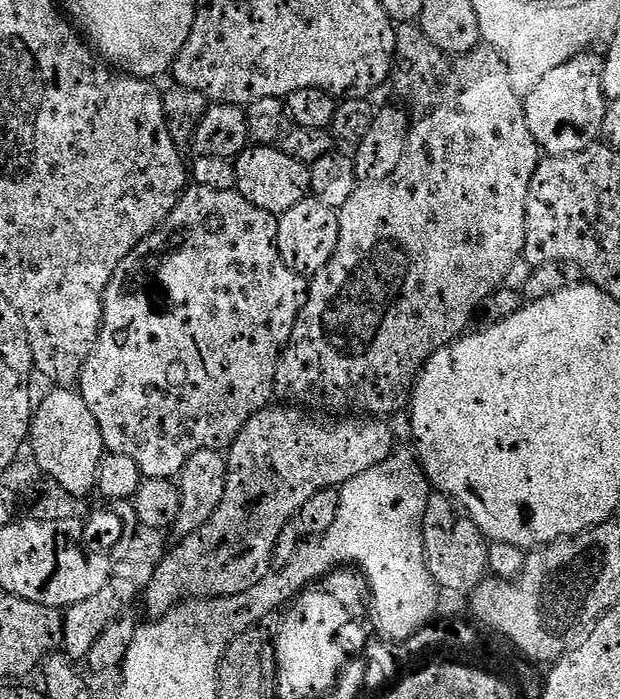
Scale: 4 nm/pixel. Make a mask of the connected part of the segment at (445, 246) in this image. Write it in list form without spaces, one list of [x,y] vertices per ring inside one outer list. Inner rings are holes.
[[[404,22],[396,28],[396,59],[390,84],[391,87],[396,87],[396,92],[402,99],[412,103],[412,121],[405,156],[387,178],[371,186],[357,187],[353,196],[338,209],[338,250],[334,250],[334,258],[330,258],[328,265],[311,281],[308,301],[300,311],[304,320],[299,317],[296,319],[292,336],[288,340],[292,352],[284,349],[280,364],[276,367],[280,372],[280,393],[275,399],[301,410],[317,408],[320,412],[332,412],[328,414],[367,414],[372,418],[389,418],[388,416],[402,411],[403,408],[405,411],[409,407],[414,385],[429,358],[440,348],[447,348],[453,340],[460,339],[469,331],[468,323],[471,322],[472,315],[479,310],[480,303],[511,274],[516,259],[524,256],[528,191],[536,165],[542,159],[542,149],[536,143],[534,134],[530,134],[530,126],[526,126],[524,101],[521,93],[514,90],[510,70],[504,59],[487,46],[479,46],[462,56],[452,56],[428,41],[415,23]]]

